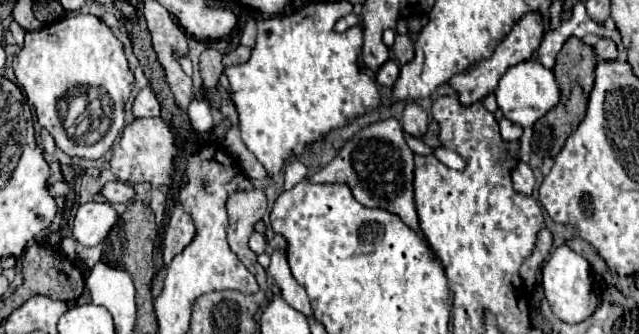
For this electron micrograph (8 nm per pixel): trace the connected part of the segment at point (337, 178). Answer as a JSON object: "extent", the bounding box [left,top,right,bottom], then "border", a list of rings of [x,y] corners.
{"extent":[309,118,419,234],"border":[[[395,118],[379,120],[359,130],[351,140],[345,142],[343,150],[319,172],[309,176],[309,182],[323,184],[347,184],[357,202],[367,208],[381,208],[399,216],[411,230],[419,234],[419,218],[415,210],[415,154],[405,142],[401,124]]]}

